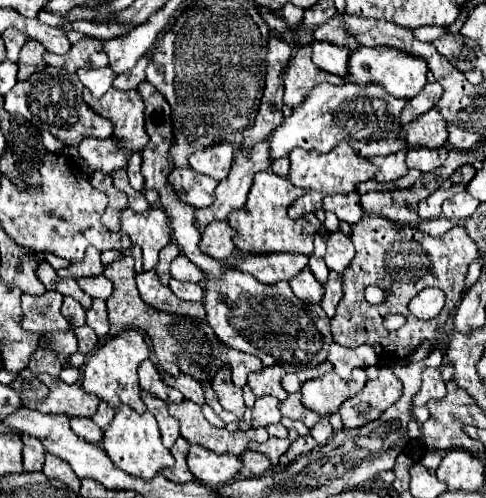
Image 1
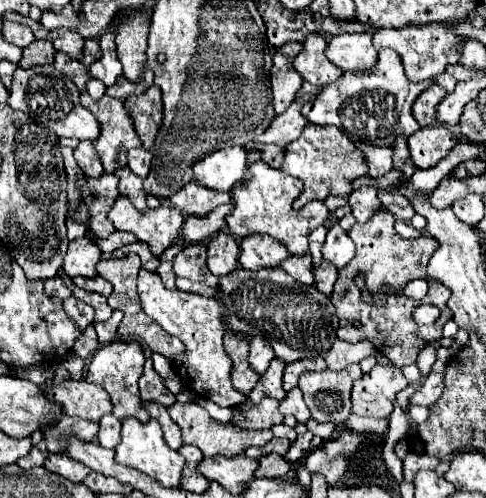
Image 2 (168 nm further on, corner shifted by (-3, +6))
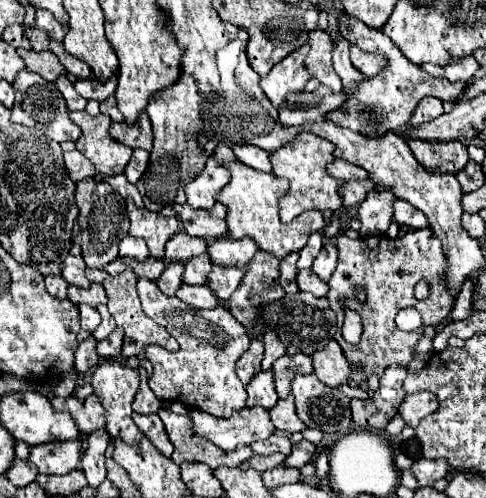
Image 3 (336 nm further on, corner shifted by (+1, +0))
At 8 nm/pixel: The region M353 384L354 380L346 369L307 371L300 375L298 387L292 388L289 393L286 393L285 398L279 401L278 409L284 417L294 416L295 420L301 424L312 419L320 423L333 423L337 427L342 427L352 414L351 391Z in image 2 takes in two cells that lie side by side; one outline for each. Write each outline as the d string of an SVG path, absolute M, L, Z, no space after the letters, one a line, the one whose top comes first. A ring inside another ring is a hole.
M327 369L304 372L300 375L298 388L301 389L312 420L342 427L352 414L353 384L354 380L346 369Z
M298 387L292 388L289 393L286 393L285 398L279 401L278 409L284 417L294 416L295 420L301 422L301 424L305 424L308 420L312 419L301 389Z

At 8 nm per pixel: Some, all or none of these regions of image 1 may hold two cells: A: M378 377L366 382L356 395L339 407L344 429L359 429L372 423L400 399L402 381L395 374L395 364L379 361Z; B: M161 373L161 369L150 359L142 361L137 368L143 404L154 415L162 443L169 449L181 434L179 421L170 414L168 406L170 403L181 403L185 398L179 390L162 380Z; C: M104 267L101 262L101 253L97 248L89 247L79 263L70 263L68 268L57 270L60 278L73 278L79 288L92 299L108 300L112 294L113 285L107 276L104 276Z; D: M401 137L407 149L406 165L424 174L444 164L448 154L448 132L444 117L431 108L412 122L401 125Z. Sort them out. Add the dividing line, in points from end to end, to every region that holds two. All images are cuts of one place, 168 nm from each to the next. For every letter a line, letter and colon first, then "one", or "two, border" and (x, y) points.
A: one
B: two, border (141, 391), (145, 390), (156, 395), (168, 405)
C: two, border (103, 273), (82, 276), (76, 280)
D: two, border (446, 145), (432, 148), (419, 146), (407, 149)

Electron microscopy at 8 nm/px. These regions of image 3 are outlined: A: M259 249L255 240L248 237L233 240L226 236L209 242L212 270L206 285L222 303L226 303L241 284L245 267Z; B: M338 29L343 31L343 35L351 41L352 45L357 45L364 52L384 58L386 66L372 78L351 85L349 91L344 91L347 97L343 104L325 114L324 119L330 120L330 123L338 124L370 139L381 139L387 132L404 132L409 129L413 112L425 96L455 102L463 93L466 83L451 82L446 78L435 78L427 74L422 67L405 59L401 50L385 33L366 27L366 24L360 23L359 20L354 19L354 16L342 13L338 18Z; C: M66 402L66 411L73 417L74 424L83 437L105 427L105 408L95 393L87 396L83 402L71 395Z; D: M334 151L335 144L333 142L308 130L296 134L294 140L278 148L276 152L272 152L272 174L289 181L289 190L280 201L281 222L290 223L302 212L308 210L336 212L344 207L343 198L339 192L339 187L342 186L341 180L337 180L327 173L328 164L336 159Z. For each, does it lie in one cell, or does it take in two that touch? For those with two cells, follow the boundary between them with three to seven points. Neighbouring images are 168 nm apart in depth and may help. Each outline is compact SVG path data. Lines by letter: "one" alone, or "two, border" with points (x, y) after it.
A: two, border (212, 263), (233, 265), (243, 269)
B: one
C: one
D: one

